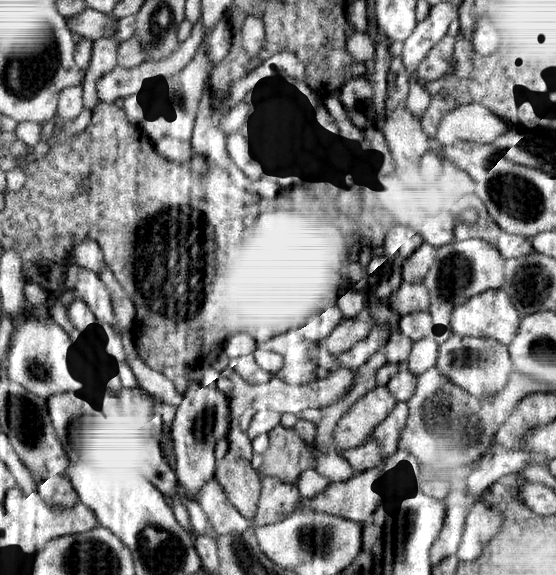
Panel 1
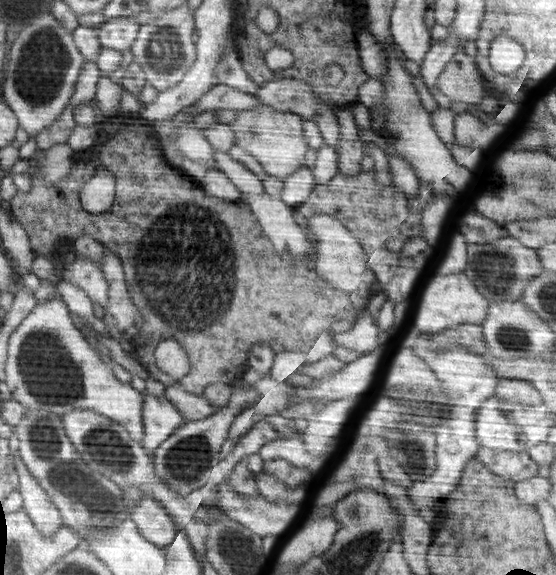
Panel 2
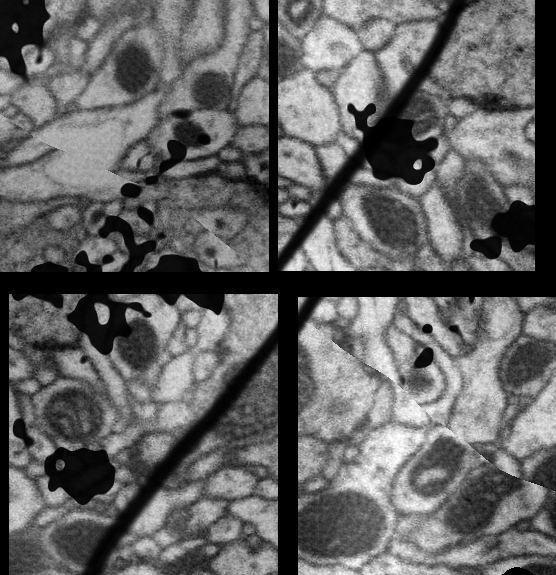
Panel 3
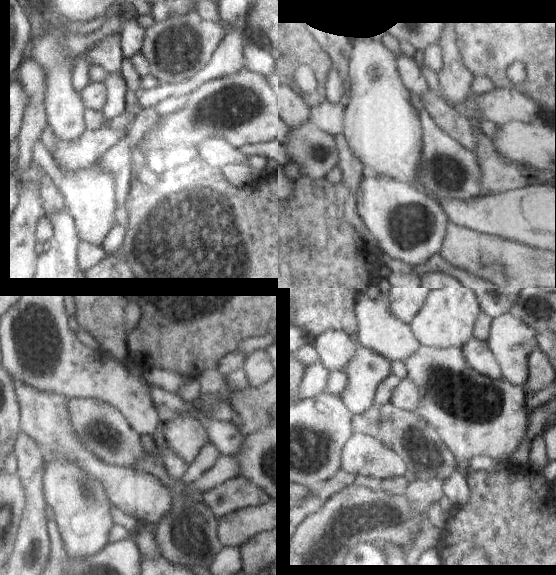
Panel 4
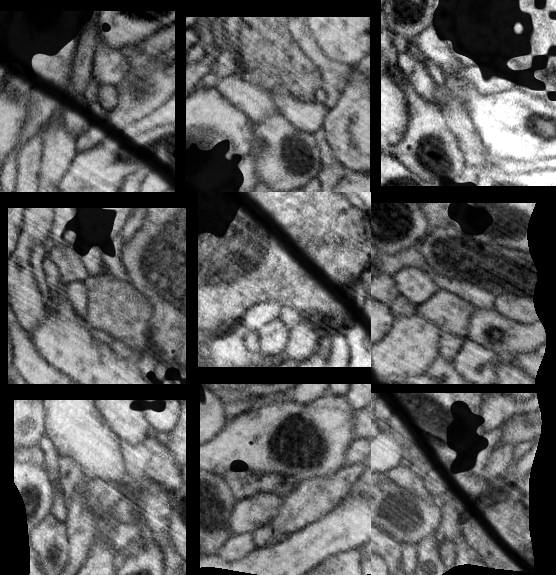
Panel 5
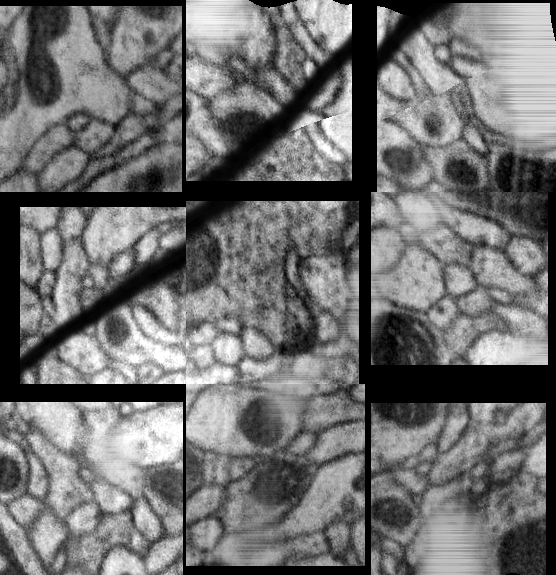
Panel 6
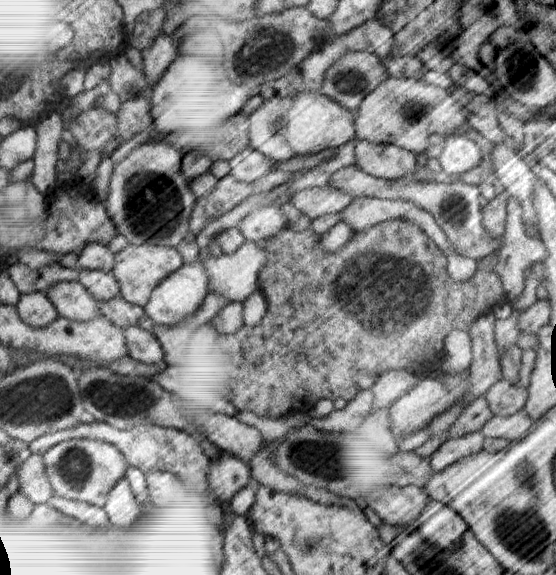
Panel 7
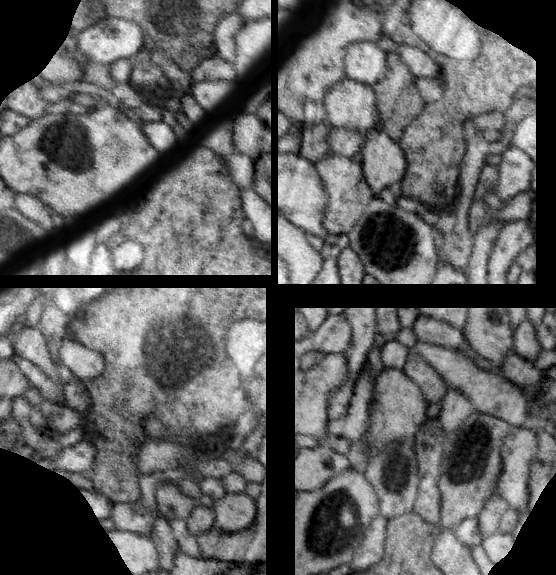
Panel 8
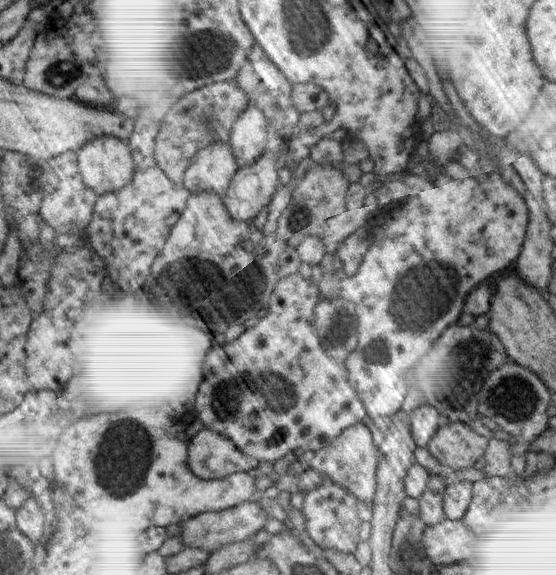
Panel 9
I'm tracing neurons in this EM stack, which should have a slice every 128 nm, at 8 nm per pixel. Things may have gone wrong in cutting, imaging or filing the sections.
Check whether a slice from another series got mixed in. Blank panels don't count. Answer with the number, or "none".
9

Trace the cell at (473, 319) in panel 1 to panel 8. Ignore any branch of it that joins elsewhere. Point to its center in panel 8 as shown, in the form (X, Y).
(350, 193)

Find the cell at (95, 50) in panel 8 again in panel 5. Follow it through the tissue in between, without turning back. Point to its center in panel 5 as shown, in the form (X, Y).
(514, 127)

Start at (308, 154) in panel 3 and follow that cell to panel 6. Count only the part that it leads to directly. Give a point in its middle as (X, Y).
(377, 250)

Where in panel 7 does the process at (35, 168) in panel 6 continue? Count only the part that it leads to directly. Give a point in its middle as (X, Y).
(509, 427)

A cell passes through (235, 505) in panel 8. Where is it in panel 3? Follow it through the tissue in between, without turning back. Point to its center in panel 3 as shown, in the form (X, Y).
(437, 469)

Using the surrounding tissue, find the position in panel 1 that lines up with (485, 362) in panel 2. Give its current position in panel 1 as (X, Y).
(504, 371)

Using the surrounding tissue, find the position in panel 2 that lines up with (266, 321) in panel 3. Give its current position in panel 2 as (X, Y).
(270, 261)

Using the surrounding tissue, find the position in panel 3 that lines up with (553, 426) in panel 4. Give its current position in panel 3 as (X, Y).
(416, 13)

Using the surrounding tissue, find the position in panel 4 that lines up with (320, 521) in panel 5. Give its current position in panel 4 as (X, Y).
(304, 524)

